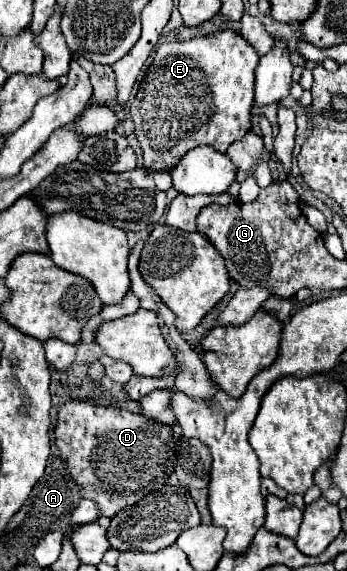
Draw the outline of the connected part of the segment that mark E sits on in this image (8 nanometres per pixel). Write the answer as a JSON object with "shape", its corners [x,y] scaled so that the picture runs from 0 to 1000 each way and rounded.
{"shape":[[[671,54],[470,75],[372,177],[389,236],[412,264],[412,296],[487,299],[568,254],[608,254],[648,268],[666,250],[689,247],[723,226],[729,124],[741,110],[741,89]]]}

